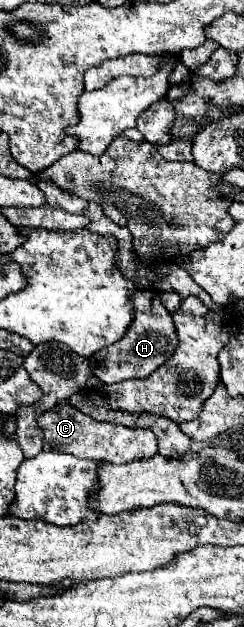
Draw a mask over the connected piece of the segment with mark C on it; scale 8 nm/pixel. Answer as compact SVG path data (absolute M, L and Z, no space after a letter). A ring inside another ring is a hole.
M58 401L54 409L44 411L38 417L38 427L44 431L44 451L64 451L82 459L108 461L108 463L130 463L136 459L154 457L156 437L148 429L128 429L124 425L100 423L90 415L84 415L68 401Z

